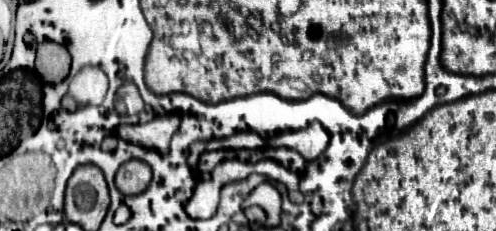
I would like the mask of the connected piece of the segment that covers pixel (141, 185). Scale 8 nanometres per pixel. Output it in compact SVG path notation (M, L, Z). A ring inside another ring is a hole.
M129 160L129 162L121 164L121 168L117 170L115 186L125 196L141 194L149 186L151 178L153 178L153 172L151 172L149 164L145 164L143 160Z

